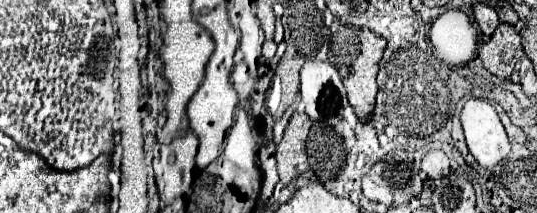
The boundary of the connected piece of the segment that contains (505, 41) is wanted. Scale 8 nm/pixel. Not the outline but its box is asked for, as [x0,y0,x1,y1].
[479,23,521,79]

